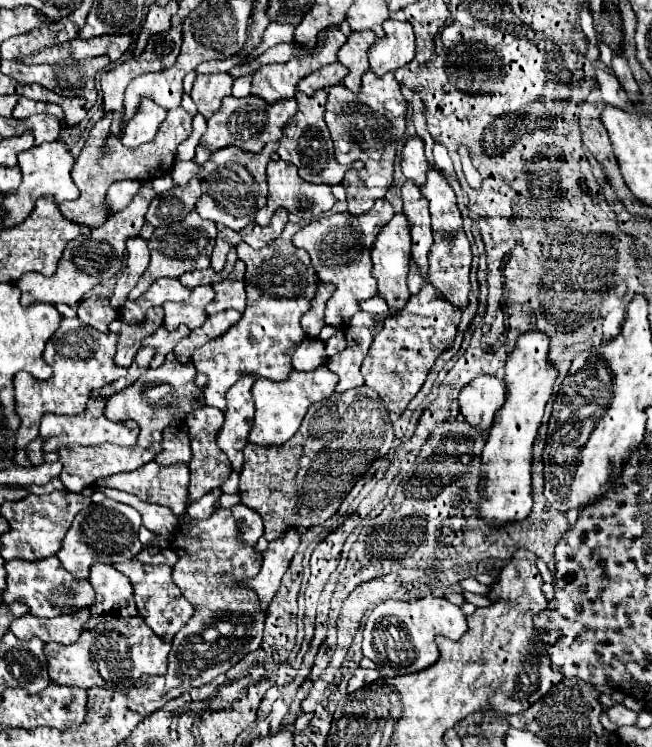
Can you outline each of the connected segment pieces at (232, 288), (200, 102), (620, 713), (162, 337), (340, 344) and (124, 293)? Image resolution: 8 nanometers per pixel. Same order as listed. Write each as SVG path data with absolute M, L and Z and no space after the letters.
M238 259L234 271L230 273L230 277L226 277L220 283L212 285L216 291L216 297L212 303L206 305L206 315L218 313L218 311L226 311L226 309L236 309L236 311L244 311L246 307L246 291L244 291L244 263Z
M229 73L198 75L190 93L190 97L198 107L198 113L210 119L214 111L220 111L222 99L231 95L232 83L233 79Z
M612 705L612 707L606 707L606 715L612 723L616 723L618 727L624 727L624 725L636 725L636 713L626 709L624 705Z
M180 325L176 331L166 331L164 327L160 327L160 329L156 329L152 335L144 337L144 339L142 339L142 347L154 347L154 349L156 349L156 355L154 355L150 367L160 367L162 361L164 361L164 357L166 357L166 355L174 349L174 345L176 345L182 337L186 337L188 333L190 333L190 331L188 331L184 325Z
M336 333L336 335L332 335L332 337L326 341L326 355L332 357L332 355L336 355L338 351L342 351L344 347L346 347L344 335L342 335L342 333Z
M134 237L128 241L128 261L126 261L126 269L122 271L122 275L116 281L114 287L114 295L110 297L110 305L114 305L114 309L120 309L122 303L128 297L128 291L136 285L136 281L140 279L140 275L146 271L150 263L150 251L144 239Z

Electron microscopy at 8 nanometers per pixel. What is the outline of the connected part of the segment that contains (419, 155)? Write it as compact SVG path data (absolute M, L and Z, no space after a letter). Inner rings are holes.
M410 137L404 153L402 153L402 173L406 179L414 181L418 187L426 183L426 173L430 171L430 165L424 155L424 141L420 137ZM406 161L408 161L408 173L406 173Z

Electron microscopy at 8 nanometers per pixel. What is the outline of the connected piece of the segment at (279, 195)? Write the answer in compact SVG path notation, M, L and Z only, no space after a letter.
M270 161L268 163L268 169L266 169L266 177L268 177L268 203L262 211L256 213L256 223L258 225L268 225L270 219L272 219L272 213L278 209L278 207L284 207L288 209L290 213L298 215L300 219L318 219L320 215L324 215L326 211L332 209L332 205L336 203L332 191L330 191L330 185L314 185L314 183L308 183L304 181L296 167L286 163L286 161Z

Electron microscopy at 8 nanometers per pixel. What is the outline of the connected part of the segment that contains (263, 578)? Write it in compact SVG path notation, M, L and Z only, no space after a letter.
M288 529L280 539L268 543L268 549L264 551L260 573L254 579L242 581L244 587L252 589L258 595L258 601L264 609L274 599L274 595L280 587L282 575L288 571L288 565L294 557L298 545L300 545L300 535L296 533L296 529Z

